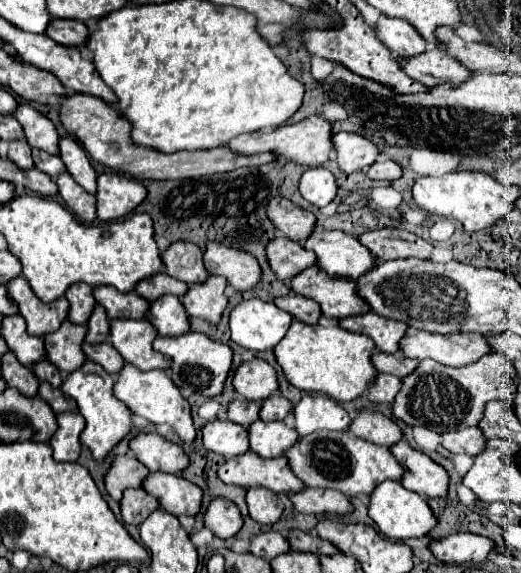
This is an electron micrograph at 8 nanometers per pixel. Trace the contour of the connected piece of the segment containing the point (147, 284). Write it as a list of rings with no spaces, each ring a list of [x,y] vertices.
[[[155,273],[153,277],[147,277],[147,279],[141,279],[137,285],[135,285],[135,291],[147,299],[147,301],[153,301],[153,299],[159,299],[161,295],[185,295],[187,291],[187,285],[179,279],[173,279],[169,277],[167,273]]]

